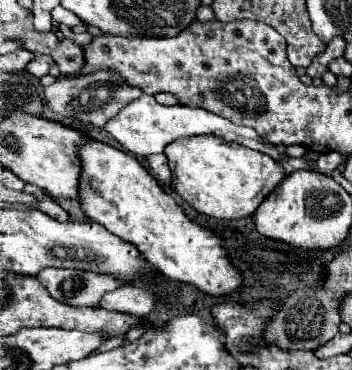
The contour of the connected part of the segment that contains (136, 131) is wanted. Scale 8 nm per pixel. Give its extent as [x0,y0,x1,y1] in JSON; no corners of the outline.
[105,96,287,160]

